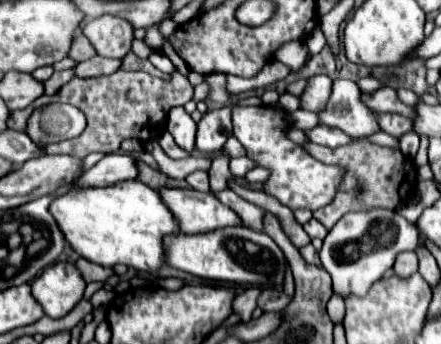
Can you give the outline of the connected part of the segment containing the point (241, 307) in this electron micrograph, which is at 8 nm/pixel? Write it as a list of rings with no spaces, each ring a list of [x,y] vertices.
[[[248,288],[246,292],[236,296],[236,300],[234,300],[234,312],[238,312],[244,322],[250,320],[252,310],[256,308],[256,300],[258,300],[260,292],[262,292],[260,288]]]

